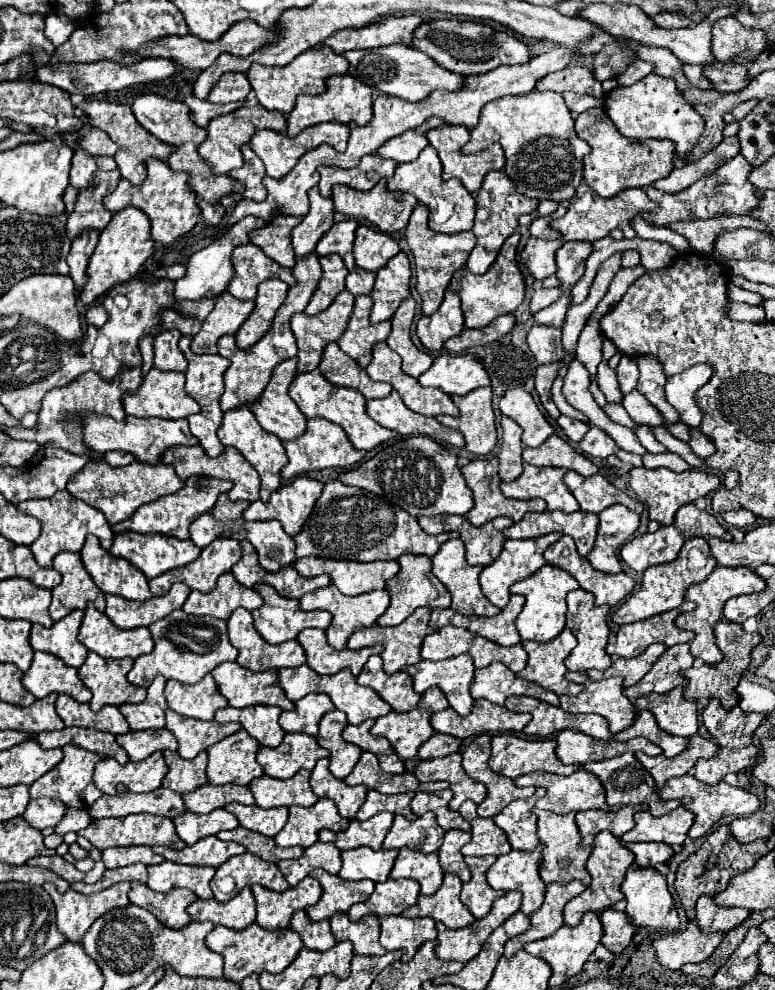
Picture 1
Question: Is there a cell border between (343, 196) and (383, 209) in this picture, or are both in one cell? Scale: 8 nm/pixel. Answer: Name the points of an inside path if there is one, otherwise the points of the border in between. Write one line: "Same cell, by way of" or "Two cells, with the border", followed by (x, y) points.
Same cell, by way of (345, 208), (366, 203)

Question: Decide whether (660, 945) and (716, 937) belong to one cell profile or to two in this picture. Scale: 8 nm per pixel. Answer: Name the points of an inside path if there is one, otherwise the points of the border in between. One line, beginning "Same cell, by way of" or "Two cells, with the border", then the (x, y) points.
Same cell, by way of (688, 948)

